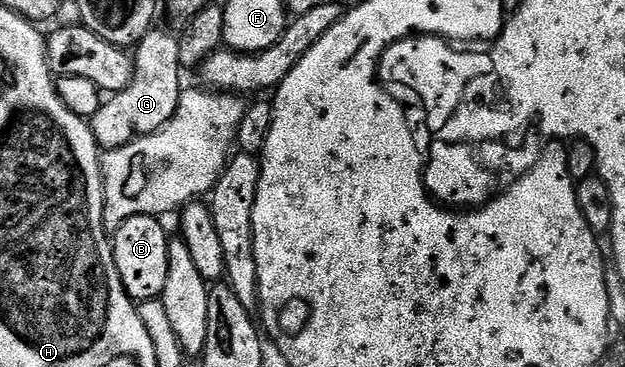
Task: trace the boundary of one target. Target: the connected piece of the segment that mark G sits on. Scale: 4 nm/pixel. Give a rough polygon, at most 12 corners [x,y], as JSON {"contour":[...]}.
{"contour":[[151,29],[134,76],[89,120],[111,151],[160,129],[184,84],[178,41]]}

